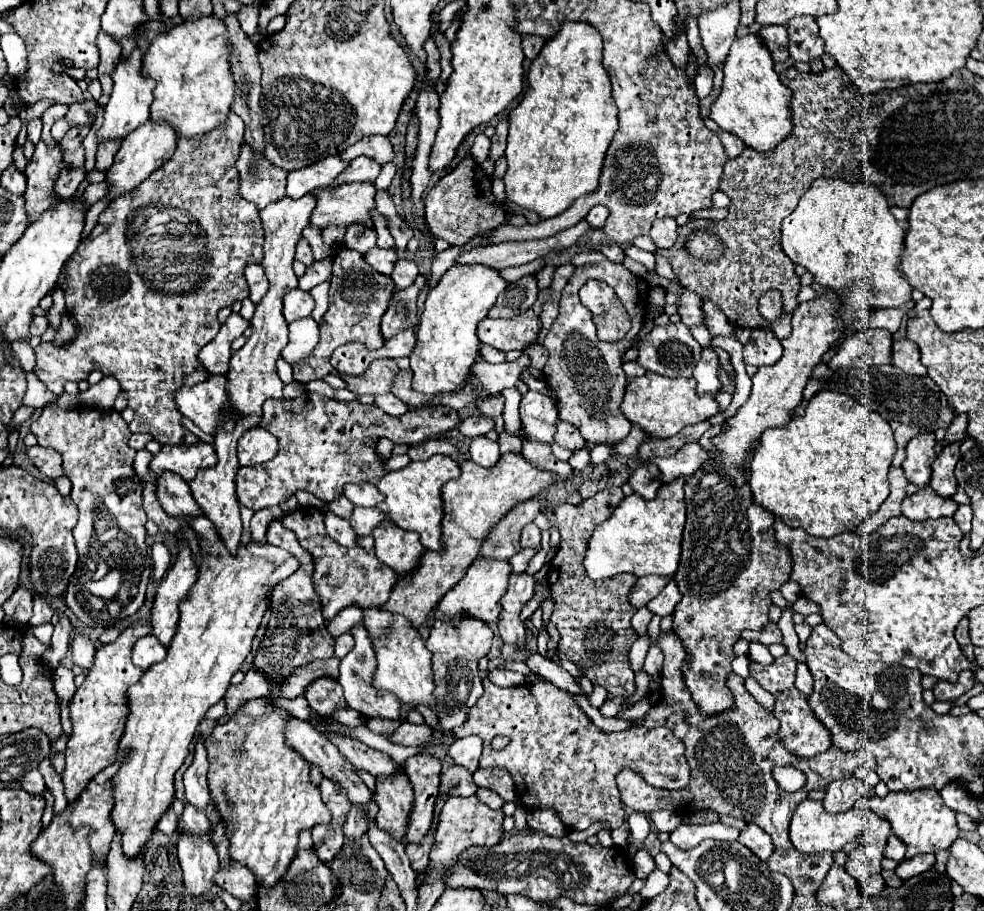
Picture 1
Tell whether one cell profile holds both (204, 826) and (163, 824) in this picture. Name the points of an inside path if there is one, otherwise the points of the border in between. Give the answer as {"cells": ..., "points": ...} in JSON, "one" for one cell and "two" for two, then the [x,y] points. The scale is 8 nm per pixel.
{"cells":"two","points":[[178,832],[178,824],[181,819],[181,815],[185,805]]}

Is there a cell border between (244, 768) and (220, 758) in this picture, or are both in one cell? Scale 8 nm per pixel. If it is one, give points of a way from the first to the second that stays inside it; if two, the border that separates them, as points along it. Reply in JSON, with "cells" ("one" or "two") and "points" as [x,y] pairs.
{"cells":"one","points":[[234,760]]}

